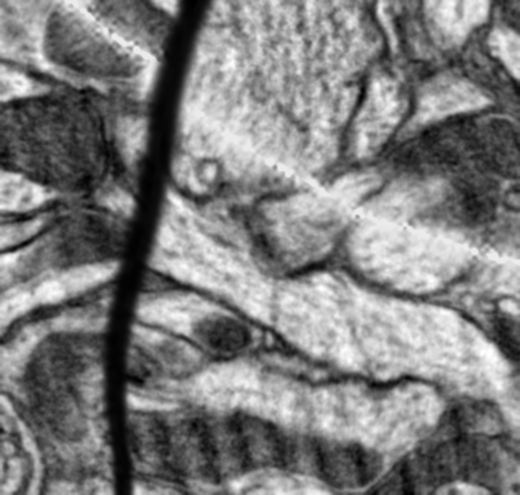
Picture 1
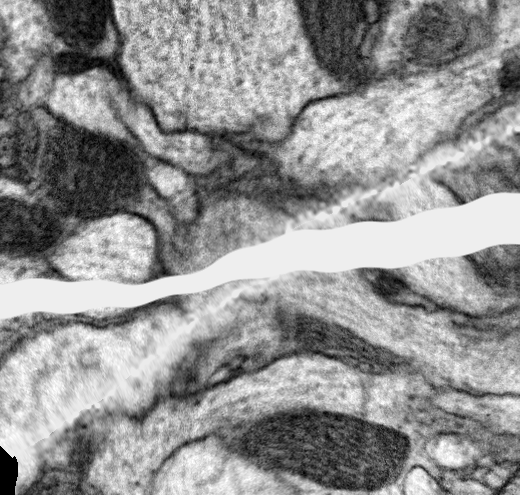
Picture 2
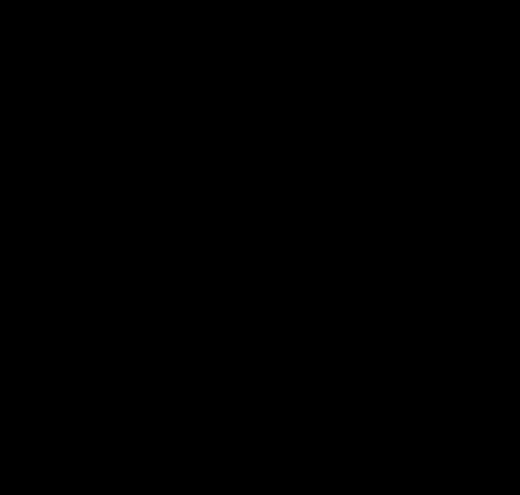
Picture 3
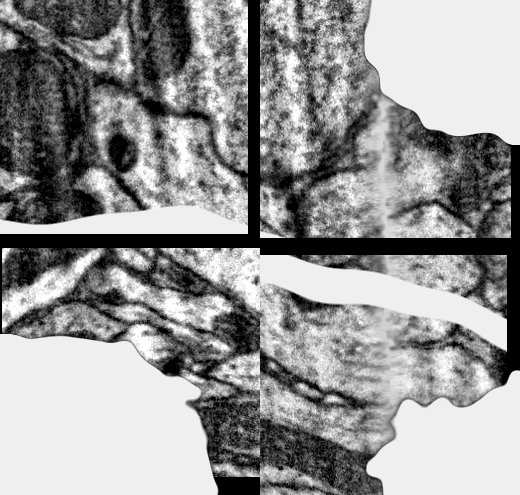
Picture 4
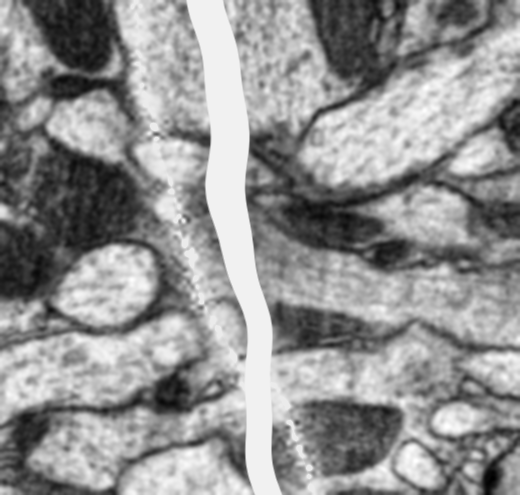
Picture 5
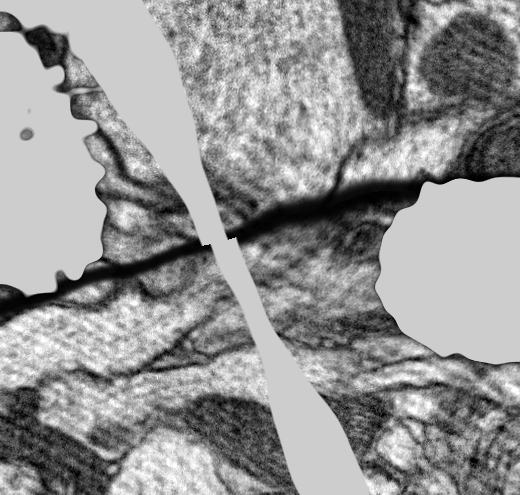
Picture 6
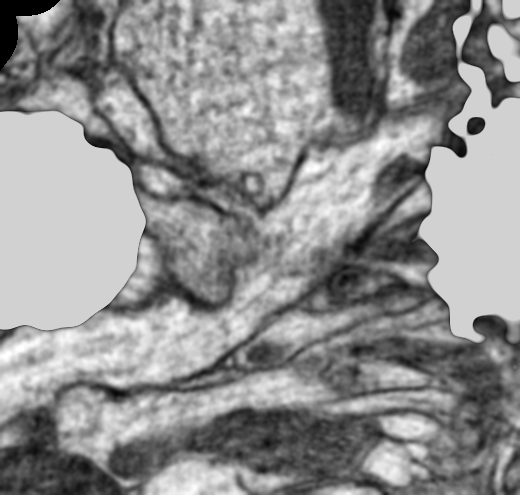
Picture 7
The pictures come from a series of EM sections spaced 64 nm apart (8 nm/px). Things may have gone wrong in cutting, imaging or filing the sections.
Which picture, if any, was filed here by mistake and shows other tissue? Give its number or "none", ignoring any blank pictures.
none

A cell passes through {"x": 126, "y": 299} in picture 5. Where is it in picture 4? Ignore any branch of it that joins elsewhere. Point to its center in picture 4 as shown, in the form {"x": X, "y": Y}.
{"x": 424, "y": 267}

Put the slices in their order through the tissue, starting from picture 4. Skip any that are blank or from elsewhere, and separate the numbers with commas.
4, 1, 7, 6, 2, 5

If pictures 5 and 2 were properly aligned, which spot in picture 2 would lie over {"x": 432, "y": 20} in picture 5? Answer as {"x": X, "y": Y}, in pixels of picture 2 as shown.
{"x": 412, "y": 32}

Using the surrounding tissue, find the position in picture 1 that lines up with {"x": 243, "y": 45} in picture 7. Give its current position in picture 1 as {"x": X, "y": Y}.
{"x": 259, "y": 33}

